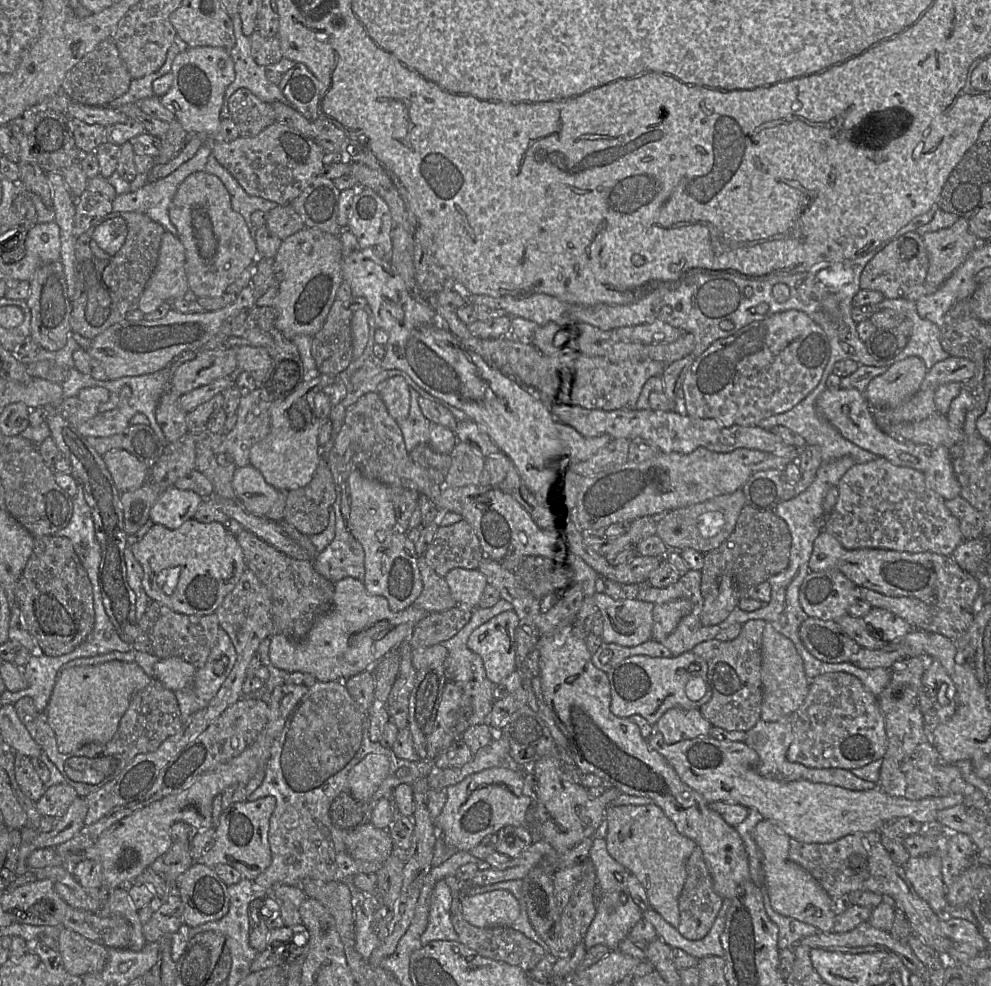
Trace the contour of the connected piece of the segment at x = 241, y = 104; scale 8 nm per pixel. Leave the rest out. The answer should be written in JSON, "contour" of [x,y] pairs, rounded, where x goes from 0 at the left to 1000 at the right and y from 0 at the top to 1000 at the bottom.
{"contour":[[[248,89],[239,90],[232,97],[230,111],[243,139],[258,138],[277,124],[273,105],[265,103]]]}

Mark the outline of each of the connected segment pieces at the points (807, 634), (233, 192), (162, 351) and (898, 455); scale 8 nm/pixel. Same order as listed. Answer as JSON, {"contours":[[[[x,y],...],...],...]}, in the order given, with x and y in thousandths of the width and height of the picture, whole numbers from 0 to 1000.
{"contours":[[[[814,626],[806,637],[806,646],[822,667],[834,672],[857,671],[869,658],[841,629]]],[[[214,155],[209,161],[206,173],[219,178],[224,184],[232,197],[234,212],[246,221],[254,240],[256,240],[258,230],[253,225],[253,217],[257,214],[270,215],[280,210],[281,207],[249,197],[241,185],[218,162]]],[[[251,289],[242,295],[235,307],[218,315],[184,318],[173,313],[159,325],[125,325],[95,342],[87,357],[103,370],[109,385],[153,379],[169,372],[183,358],[204,353],[219,339],[229,323],[252,314],[255,308],[255,291]]],[[[832,395],[824,404],[823,415],[853,445],[868,454],[886,463],[892,463],[902,472],[929,478],[935,493],[954,507],[969,501],[970,493],[962,477],[958,455],[950,451],[907,448],[899,444],[885,432],[873,400],[865,395]]]]}

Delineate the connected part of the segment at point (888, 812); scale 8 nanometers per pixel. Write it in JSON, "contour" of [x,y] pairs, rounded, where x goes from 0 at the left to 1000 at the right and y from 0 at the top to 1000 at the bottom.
{"contour":[[[661,738],[653,752],[657,760],[663,762],[674,772],[686,790],[703,802],[714,814],[732,812],[747,815],[753,819],[762,819],[770,827],[771,831],[785,838],[797,850],[811,855],[839,855],[857,846],[888,843],[896,834],[913,828],[932,837],[941,836],[946,834],[948,823],[969,815],[973,810],[971,805],[960,805],[955,808],[918,811],[897,806],[887,798],[866,802],[815,791],[789,792],[772,788],[763,782],[763,775],[766,772],[765,765],[752,753],[725,751],[715,745],[673,755],[667,742]]]}

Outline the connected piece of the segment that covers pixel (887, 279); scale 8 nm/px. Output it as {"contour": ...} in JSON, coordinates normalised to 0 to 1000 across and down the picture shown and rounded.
{"contour":[[[919,234],[899,245],[875,267],[868,280],[868,293],[887,295],[894,303],[913,302],[922,291],[933,287],[936,271],[932,243],[924,234]]]}

